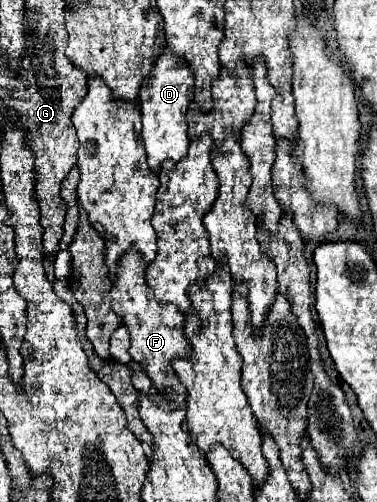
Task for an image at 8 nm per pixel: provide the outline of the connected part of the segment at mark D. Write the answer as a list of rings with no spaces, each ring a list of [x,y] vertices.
[[[164,47],[162,55],[156,59],[156,67],[150,77],[144,79],[140,89],[140,111],[142,111],[142,141],[148,155],[148,167],[152,173],[160,173],[164,161],[180,161],[188,153],[188,133],[186,133],[186,111],[194,101],[194,79],[190,67]]]

